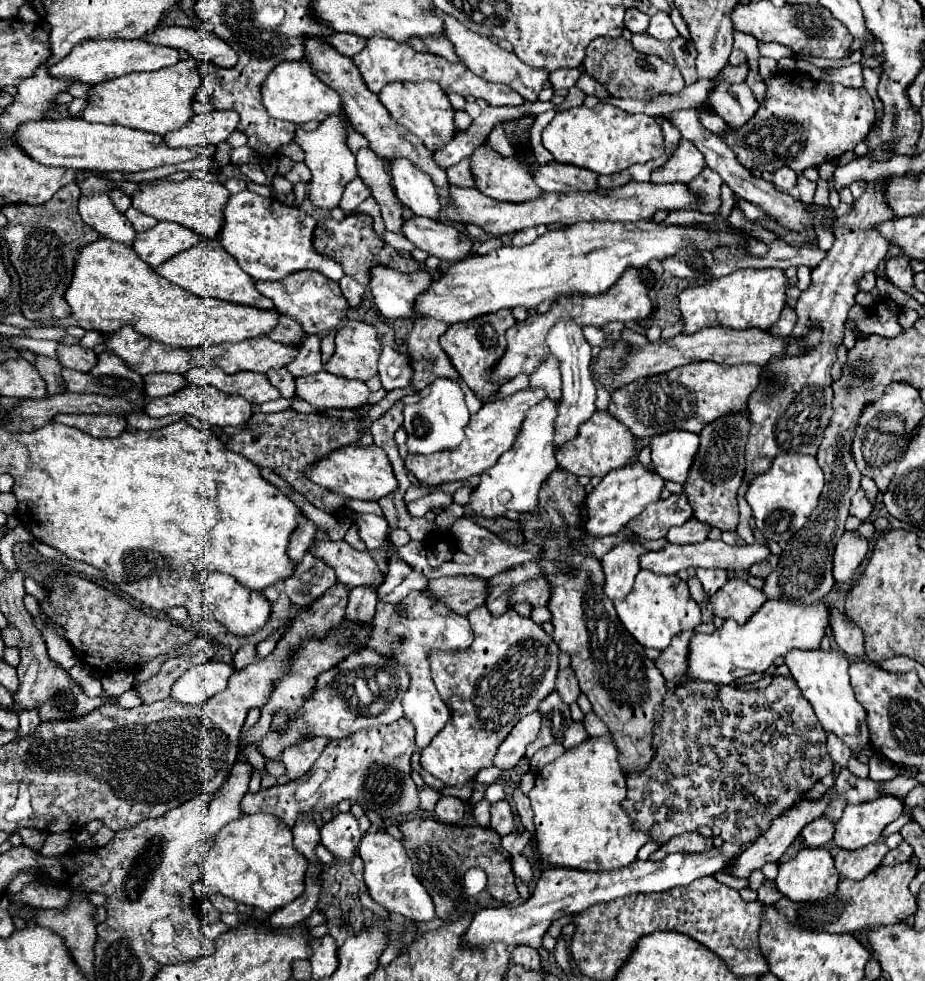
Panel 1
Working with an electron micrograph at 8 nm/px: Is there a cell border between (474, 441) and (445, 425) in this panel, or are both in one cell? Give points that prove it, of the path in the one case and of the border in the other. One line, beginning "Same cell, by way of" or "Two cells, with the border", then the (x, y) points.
Two cells, with the border (409, 454), (421, 455), (459, 447), (460, 443), (464, 440), (465, 428), (468, 426), (471, 416)

